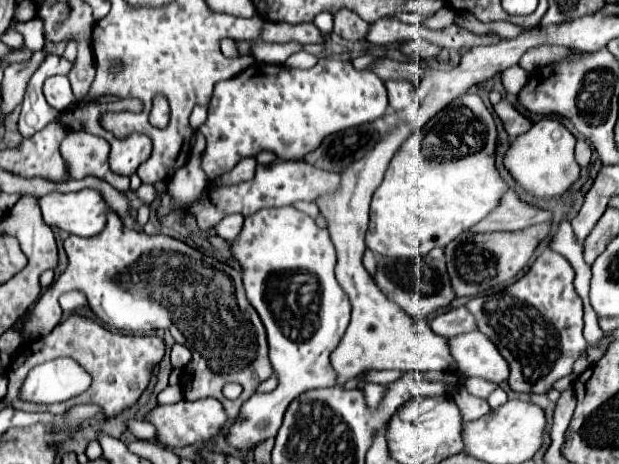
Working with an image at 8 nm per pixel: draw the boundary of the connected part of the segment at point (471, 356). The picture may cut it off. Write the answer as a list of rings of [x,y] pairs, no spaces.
[[[480,331],[454,335],[448,339],[448,347],[454,355],[458,371],[468,377],[482,377],[502,383],[510,375],[508,363],[502,359],[494,343]]]

